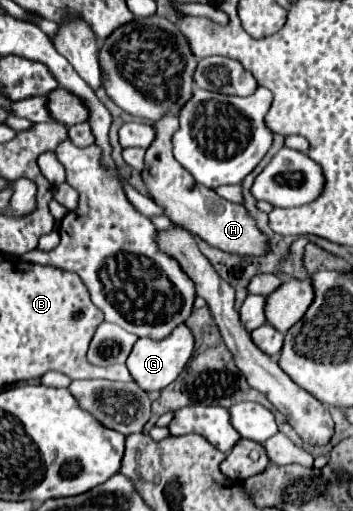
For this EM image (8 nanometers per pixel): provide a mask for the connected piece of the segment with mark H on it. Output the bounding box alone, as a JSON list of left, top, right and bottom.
[142,115,270,257]

